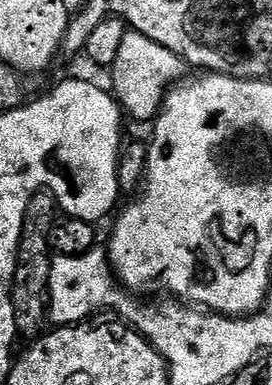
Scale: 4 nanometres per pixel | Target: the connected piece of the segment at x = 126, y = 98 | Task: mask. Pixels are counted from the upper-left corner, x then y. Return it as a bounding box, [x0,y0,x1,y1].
[110,30,186,124]

